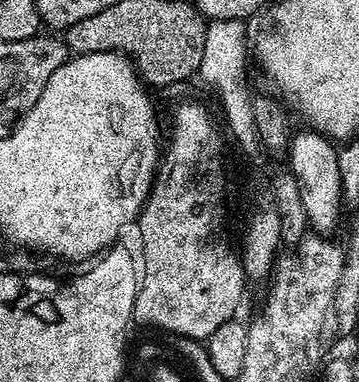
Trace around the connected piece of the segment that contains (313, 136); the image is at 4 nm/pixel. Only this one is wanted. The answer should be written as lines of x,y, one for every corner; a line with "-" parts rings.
303,128
303,133
295,132
290,139
288,156
288,172
296,179
296,187
300,187
300,200
304,202
304,211
309,228
313,232
330,235
342,217
342,180
340,179
340,163
333,140

